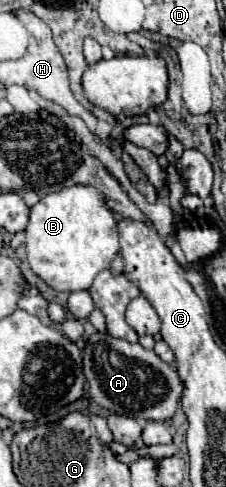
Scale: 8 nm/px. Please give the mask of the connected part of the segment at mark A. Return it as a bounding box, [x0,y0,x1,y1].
[82,332,182,420]

